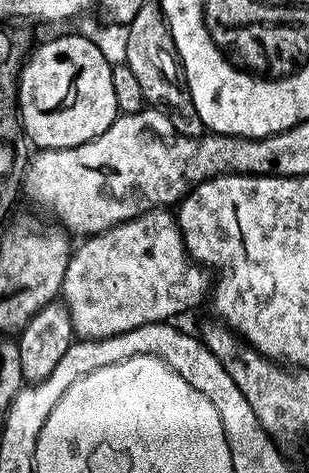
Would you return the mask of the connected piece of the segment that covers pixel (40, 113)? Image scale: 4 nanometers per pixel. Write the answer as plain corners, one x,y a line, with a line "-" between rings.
57,36
54,40
49,40
46,44
41,44
37,49
32,49
28,60
22,65
21,75
18,77
17,84
17,110
21,113
21,128
25,132
25,139
34,149
43,148
74,148
80,144
91,142
95,138
99,138
99,134
103,134
103,130
107,130
117,121
119,115
117,103
115,102
115,85
111,83
111,74
113,73
113,64
111,60
105,57
105,52
93,40
88,40
85,36

